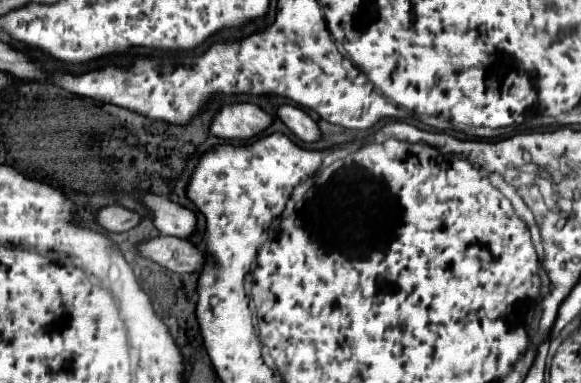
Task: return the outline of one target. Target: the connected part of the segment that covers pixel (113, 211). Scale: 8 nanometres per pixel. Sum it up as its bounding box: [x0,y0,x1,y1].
[97,206,141,232]

